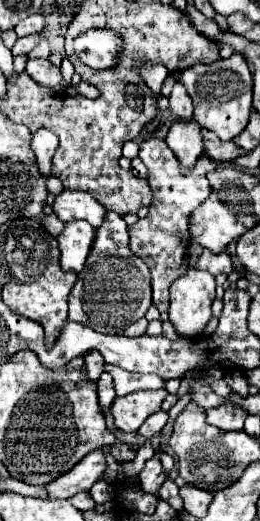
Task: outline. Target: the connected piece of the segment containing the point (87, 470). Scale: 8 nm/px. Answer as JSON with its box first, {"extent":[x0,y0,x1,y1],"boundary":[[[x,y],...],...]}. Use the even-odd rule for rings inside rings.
{"extent":[44,447,110,499],"boundary":[[[110,447],[90,453],[86,459],[82,459],[82,463],[78,463],[78,467],[74,467],[74,471],[68,471],[62,475],[62,479],[54,479],[54,483],[44,485],[48,499],[68,499],[80,491],[88,491],[102,477],[106,469],[104,453],[108,451]]]}

